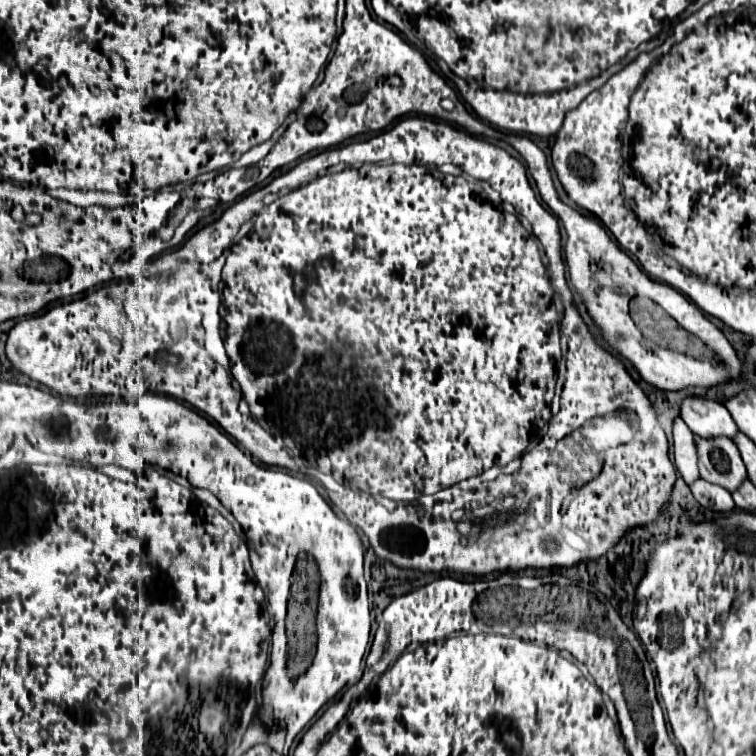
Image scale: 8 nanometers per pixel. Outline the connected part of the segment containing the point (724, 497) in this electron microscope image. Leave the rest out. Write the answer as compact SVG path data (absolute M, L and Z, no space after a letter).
M698 479L694 485L690 485L690 489L692 489L692 495L696 497L696 501L702 507L708 507L716 513L728 513L736 507L734 501L732 501L732 495L726 489L712 485L704 479Z

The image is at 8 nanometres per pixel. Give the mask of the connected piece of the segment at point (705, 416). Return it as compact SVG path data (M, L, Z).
M702 397L682 401L682 419L700 437L728 437L738 435L738 427L722 403Z

